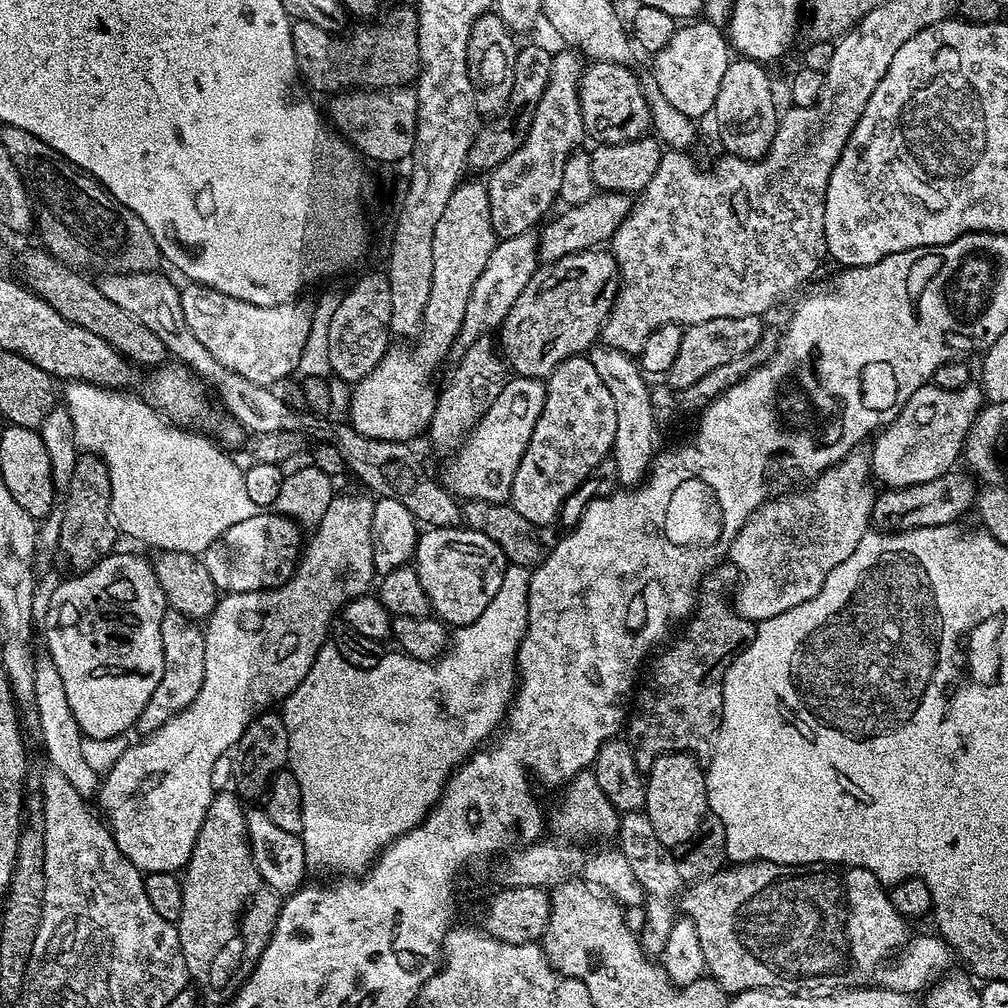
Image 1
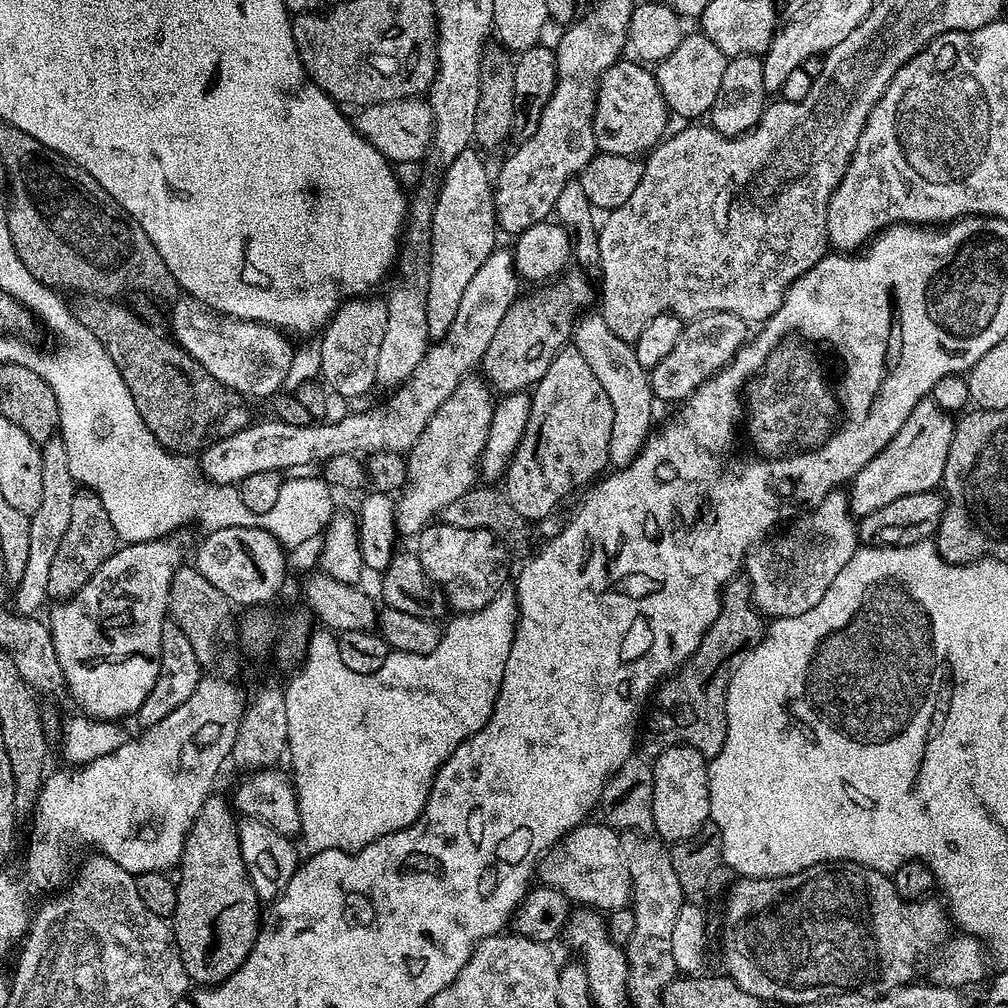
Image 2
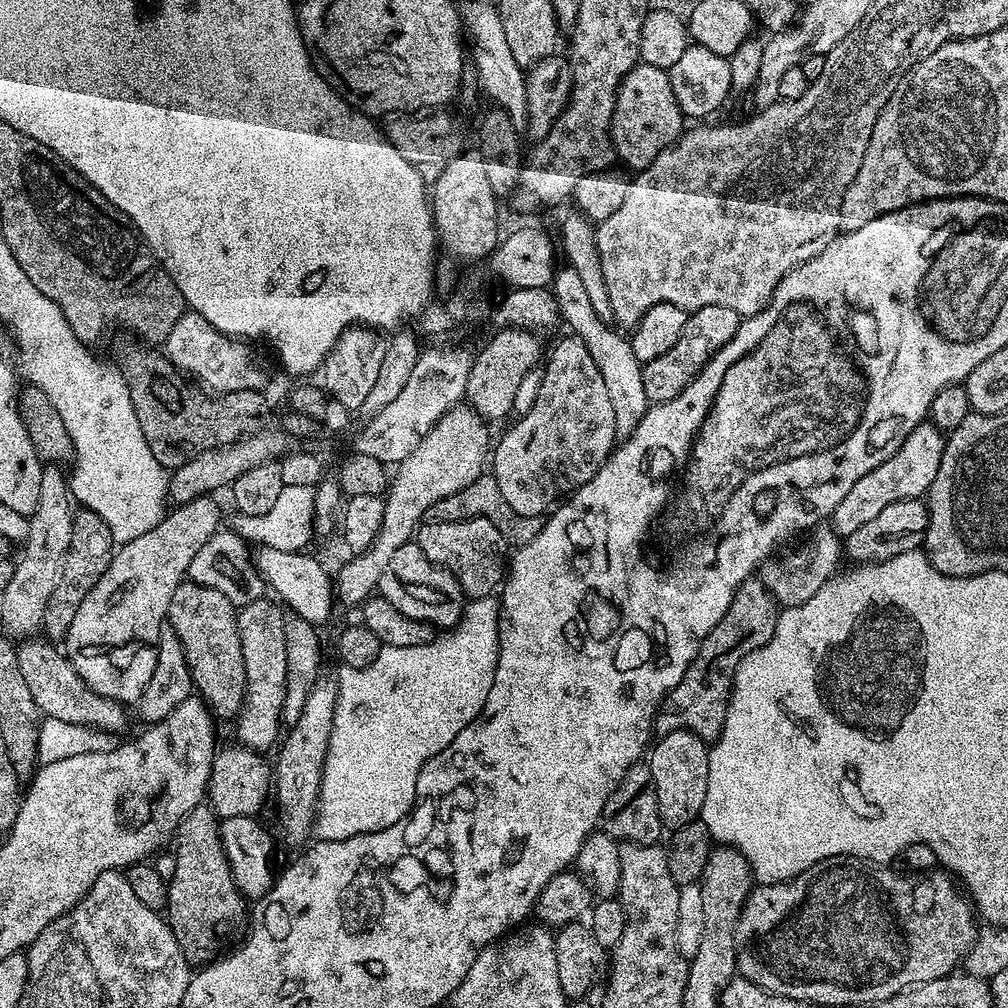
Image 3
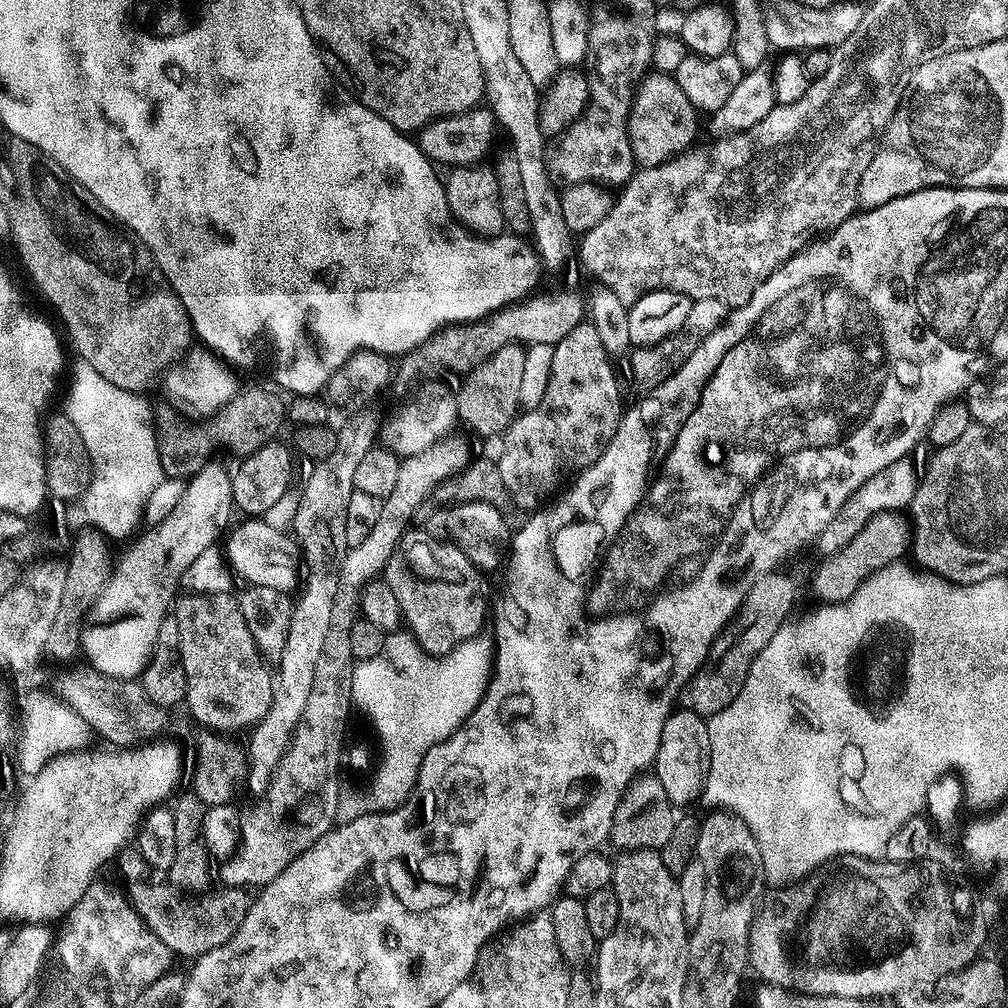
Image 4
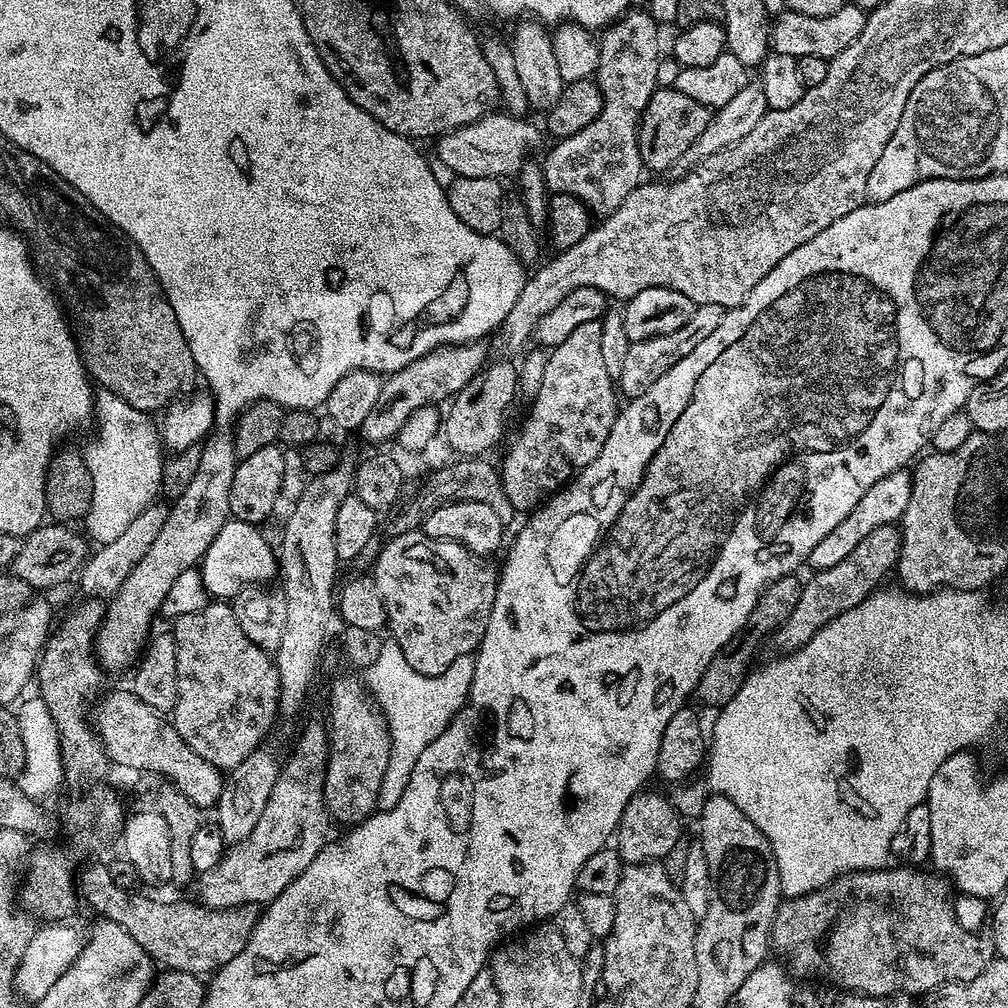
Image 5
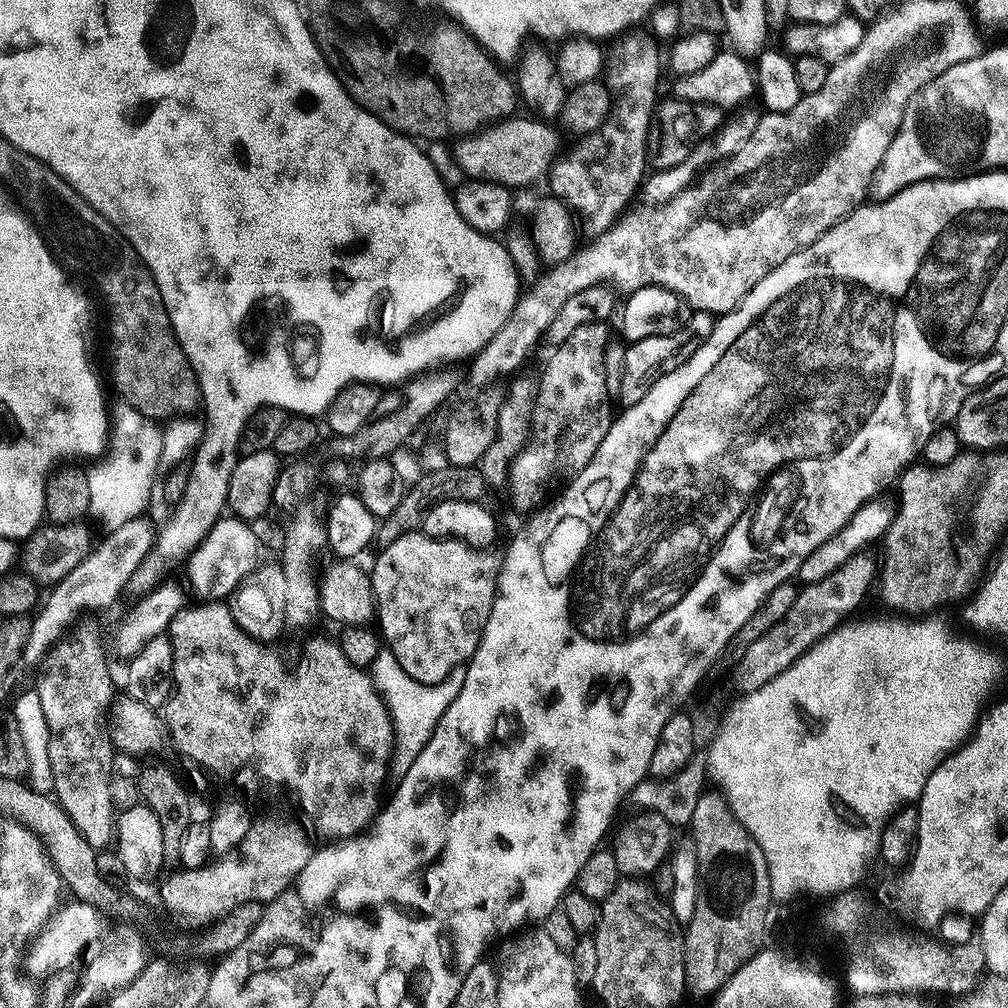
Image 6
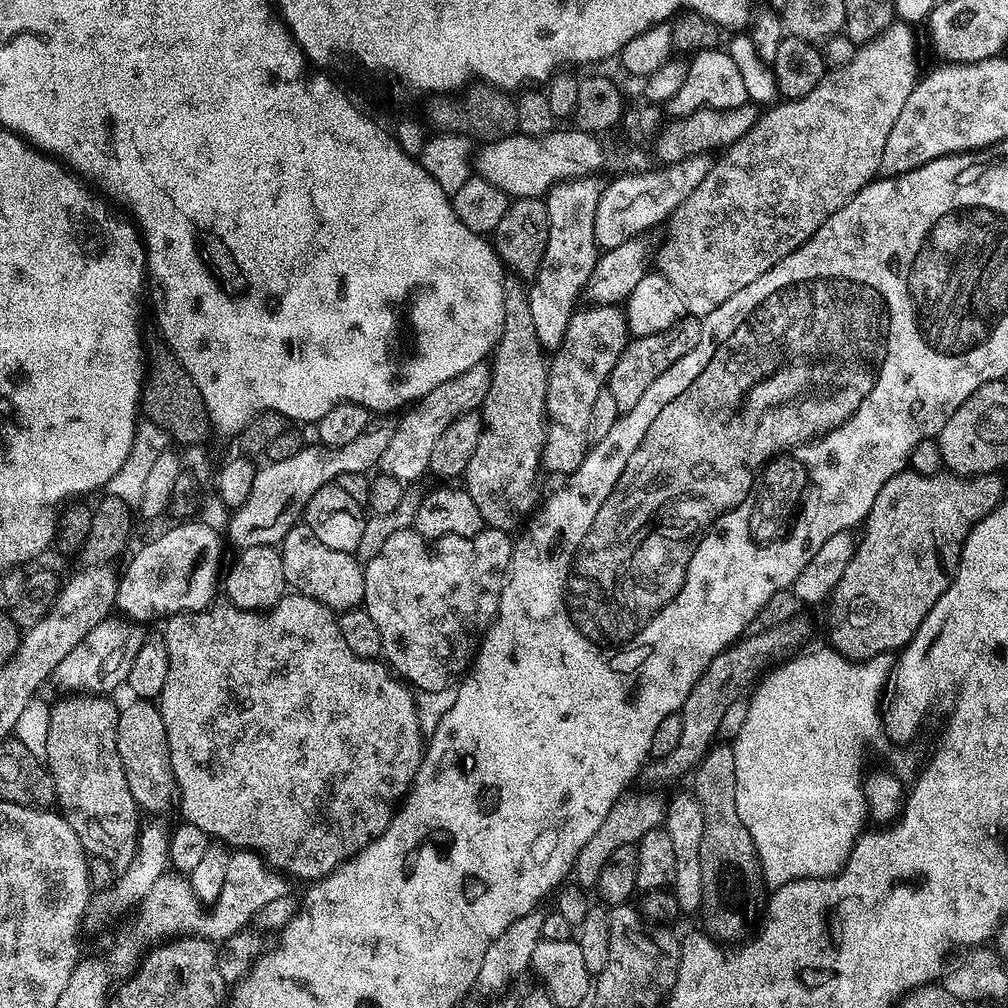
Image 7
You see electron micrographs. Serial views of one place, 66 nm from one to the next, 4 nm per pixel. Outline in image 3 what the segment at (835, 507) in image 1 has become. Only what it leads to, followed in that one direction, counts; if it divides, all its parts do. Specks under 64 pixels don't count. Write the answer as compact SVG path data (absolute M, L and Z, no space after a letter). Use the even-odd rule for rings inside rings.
M817 526L807 533L806 539L808 541L801 548L796 548L785 556L769 558L758 569L759 580L775 598L777 605L784 608L793 608L802 602L810 602L810 598L814 598L814 594L822 590L824 583L838 572L836 566L840 558L842 559L841 537L837 536L831 527Z

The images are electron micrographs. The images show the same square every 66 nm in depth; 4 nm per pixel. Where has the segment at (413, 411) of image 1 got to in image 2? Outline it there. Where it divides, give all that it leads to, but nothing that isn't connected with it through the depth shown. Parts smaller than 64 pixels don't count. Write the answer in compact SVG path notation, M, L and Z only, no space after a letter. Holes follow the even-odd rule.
M469 146L465 152L447 165L448 174L436 195L434 218L432 219L432 245L430 246L430 286L426 302L426 322L428 334L432 338L446 336L455 322L458 306L466 284L482 267L482 262L498 248L498 225L494 210L493 177L488 176L488 168L475 147Z

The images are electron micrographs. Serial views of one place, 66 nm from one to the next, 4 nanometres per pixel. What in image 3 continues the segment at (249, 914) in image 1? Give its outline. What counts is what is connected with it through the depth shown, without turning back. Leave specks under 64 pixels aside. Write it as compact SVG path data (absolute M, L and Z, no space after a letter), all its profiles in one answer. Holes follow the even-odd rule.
M201 802L197 808L190 810L180 823L176 825L174 845L176 844L176 869L172 872L172 880L167 881L168 902L166 905L166 919L168 927L176 935L181 949L189 961L208 962L213 959L212 947L216 944L216 932L236 924L240 919L245 919L244 900L241 889L237 888L232 880L232 869L224 857L224 849L220 846L218 833L218 817L207 803ZM241 896L241 897L240 897ZM180 904L192 904L189 908L180 909Z

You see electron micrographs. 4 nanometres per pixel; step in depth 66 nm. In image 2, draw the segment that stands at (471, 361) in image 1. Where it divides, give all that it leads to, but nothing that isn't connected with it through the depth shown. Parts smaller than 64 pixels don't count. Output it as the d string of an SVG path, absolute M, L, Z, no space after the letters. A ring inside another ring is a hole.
M464 379L438 406L407 457L407 484L395 501L396 530L401 537L419 536L433 517L450 506L450 502L462 498L462 494L469 492L477 483L480 456L490 434L494 392L483 379L474 379Z

